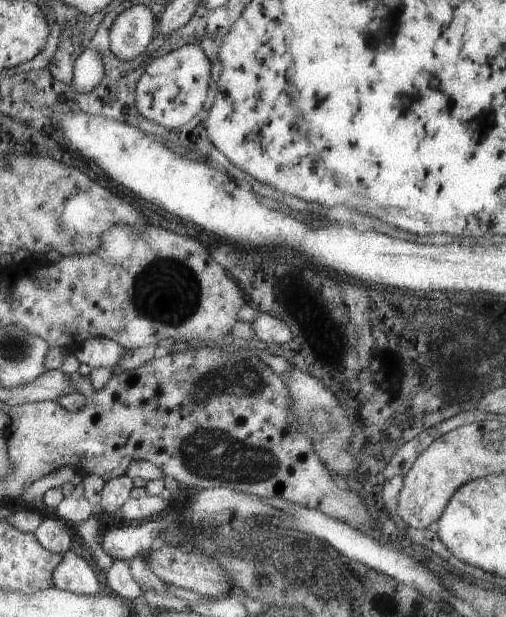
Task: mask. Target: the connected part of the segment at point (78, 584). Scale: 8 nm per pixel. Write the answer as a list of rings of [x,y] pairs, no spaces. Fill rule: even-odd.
[[[73,549],[67,550],[56,563],[51,572],[51,581],[53,587],[58,590],[75,592],[78,594],[95,595],[101,593],[97,574],[93,573],[89,563],[84,557],[78,556]]]

